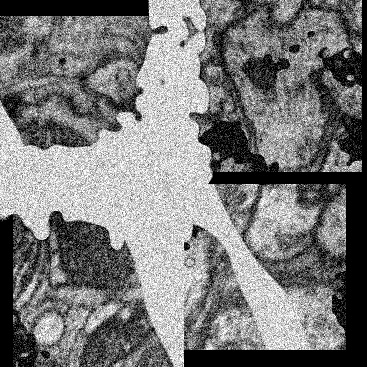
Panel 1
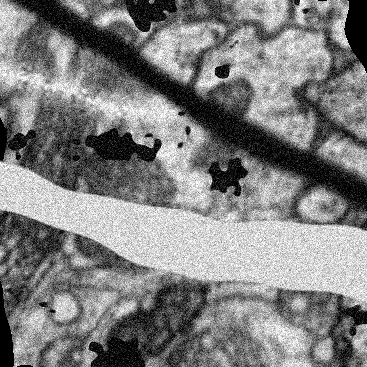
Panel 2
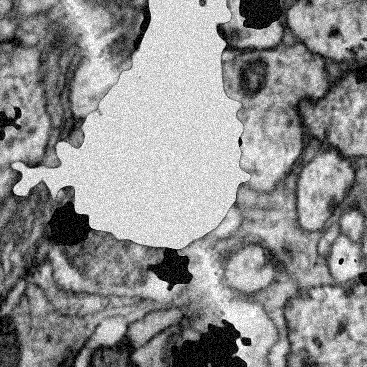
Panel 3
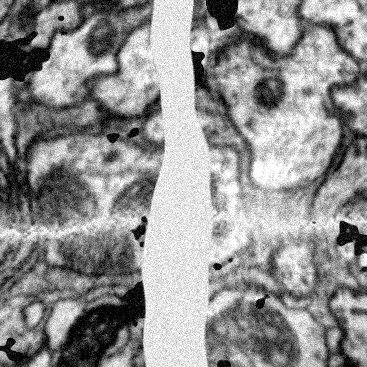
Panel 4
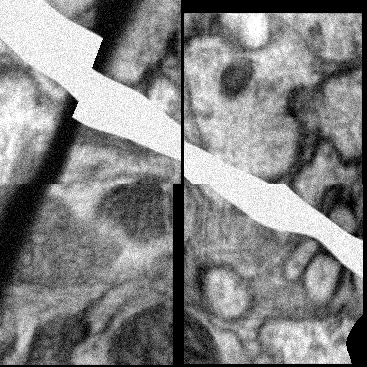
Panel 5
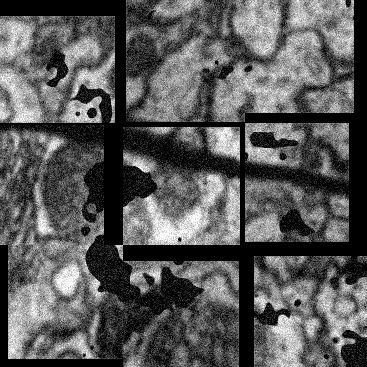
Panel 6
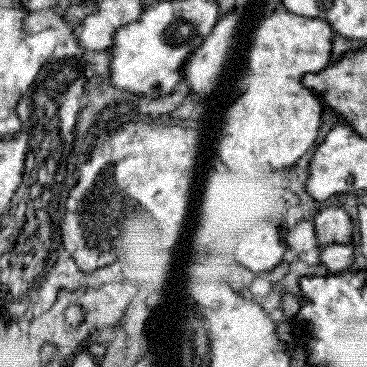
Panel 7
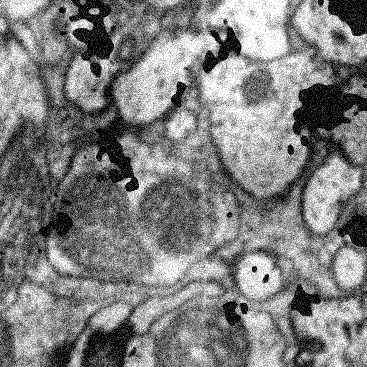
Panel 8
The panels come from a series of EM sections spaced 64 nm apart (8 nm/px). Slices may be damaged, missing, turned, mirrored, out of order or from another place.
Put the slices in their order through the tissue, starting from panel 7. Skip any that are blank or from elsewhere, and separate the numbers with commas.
7, 2, 1, 6, 4, 5, 8, 3

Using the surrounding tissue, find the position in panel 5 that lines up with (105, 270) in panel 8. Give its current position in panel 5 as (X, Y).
(39, 280)

